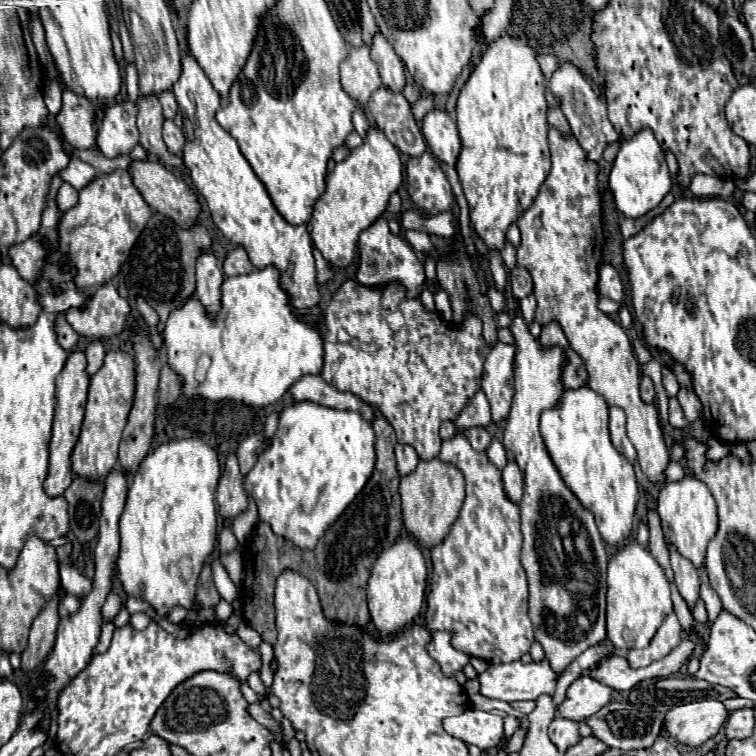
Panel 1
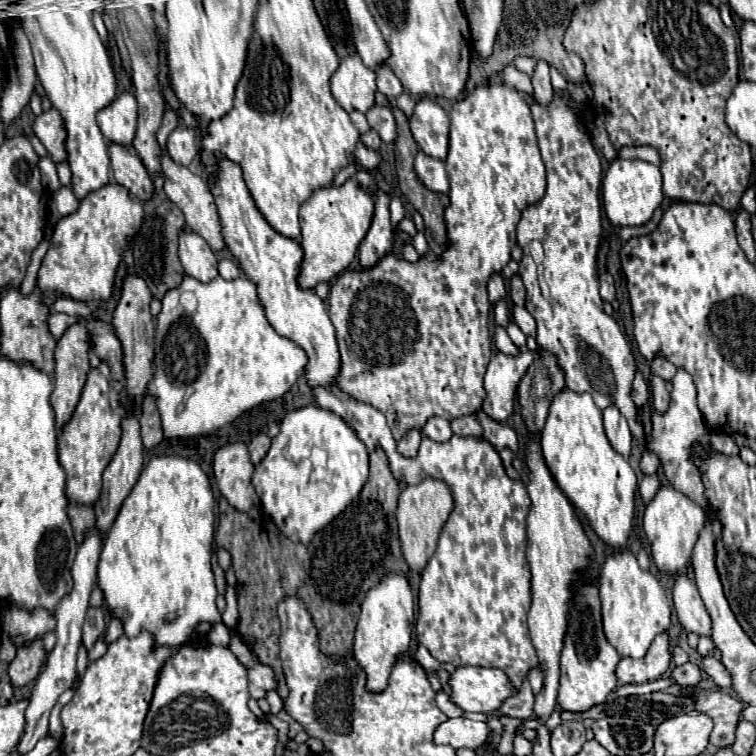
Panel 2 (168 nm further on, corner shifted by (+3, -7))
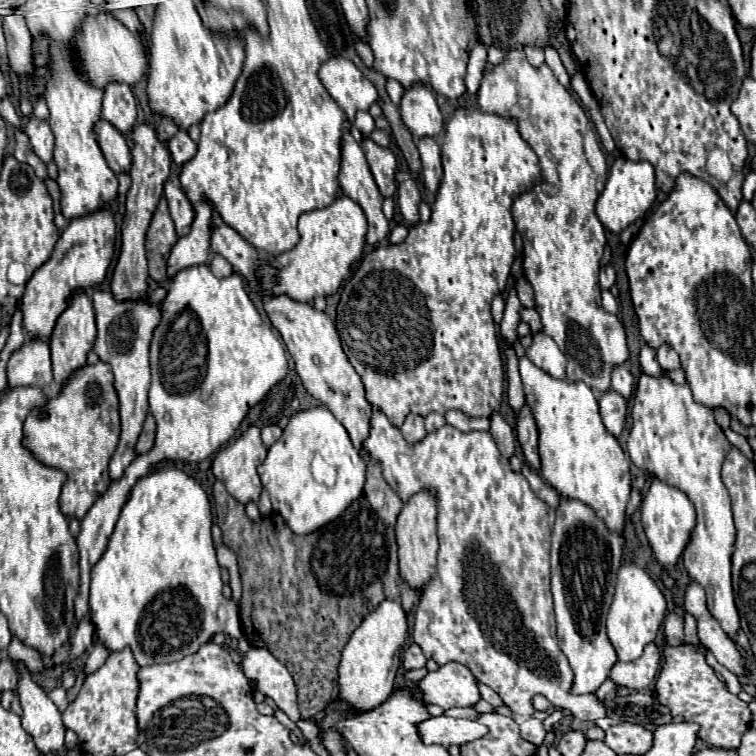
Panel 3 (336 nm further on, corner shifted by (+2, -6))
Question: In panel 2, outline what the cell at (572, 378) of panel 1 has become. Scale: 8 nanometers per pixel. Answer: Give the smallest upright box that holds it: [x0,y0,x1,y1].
[517,351,565,433]

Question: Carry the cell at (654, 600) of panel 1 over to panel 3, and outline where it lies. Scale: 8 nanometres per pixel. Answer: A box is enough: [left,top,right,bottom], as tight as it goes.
[606,564,668,662]

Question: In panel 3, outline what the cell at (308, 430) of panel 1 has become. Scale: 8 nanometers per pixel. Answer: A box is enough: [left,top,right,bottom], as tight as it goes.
[258,406,366,534]

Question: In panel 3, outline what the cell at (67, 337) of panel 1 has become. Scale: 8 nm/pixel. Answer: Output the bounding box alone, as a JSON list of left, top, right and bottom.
[8,338,52,386]

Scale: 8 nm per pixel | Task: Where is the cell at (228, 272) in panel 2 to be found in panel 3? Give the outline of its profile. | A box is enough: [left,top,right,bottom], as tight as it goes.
[210,254,234,278]

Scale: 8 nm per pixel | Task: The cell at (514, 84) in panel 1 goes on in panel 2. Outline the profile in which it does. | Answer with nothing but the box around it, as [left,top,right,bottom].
[329,83,545,441]

